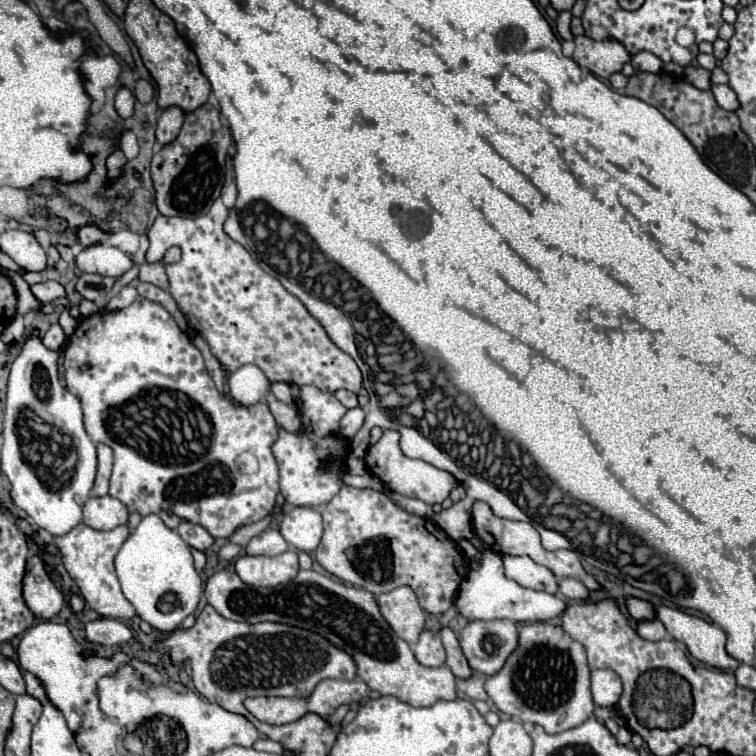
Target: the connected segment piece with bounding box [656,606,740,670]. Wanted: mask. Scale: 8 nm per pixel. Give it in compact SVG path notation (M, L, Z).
M658 606L656 618L674 640L688 646L696 660L720 670L738 668L740 662L726 652L726 632L720 626L671 606Z

